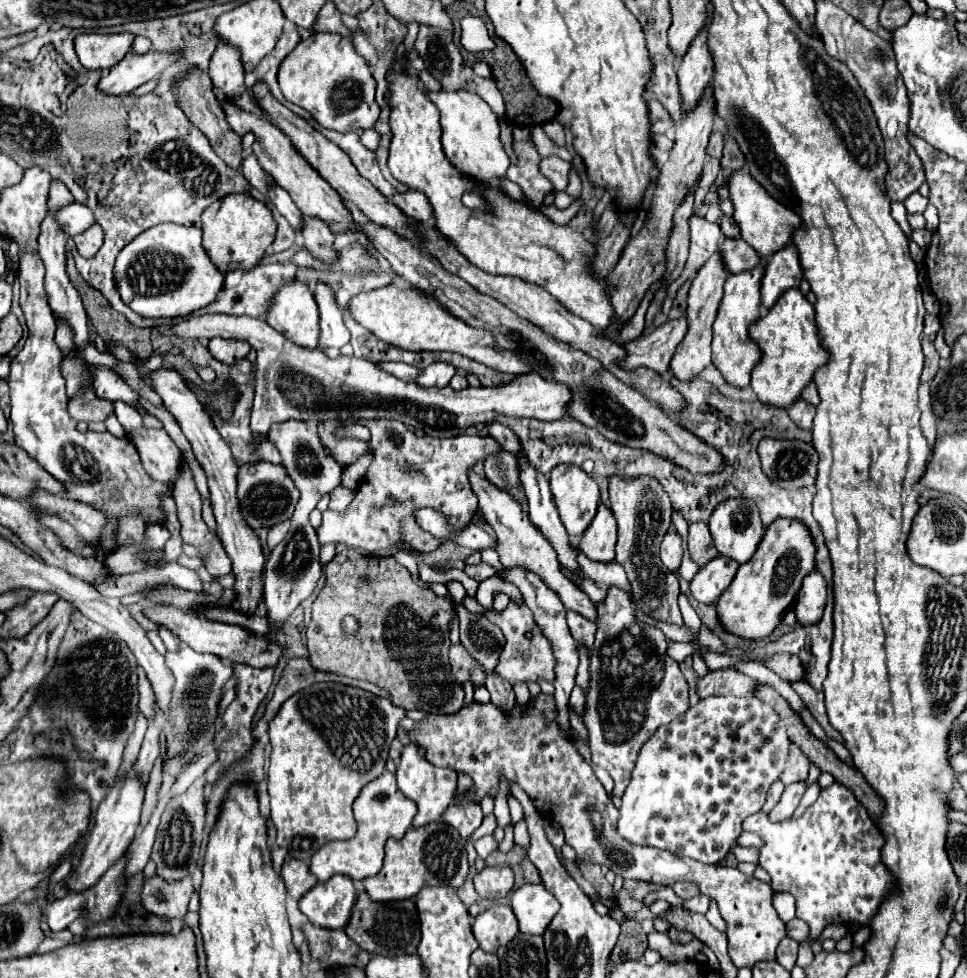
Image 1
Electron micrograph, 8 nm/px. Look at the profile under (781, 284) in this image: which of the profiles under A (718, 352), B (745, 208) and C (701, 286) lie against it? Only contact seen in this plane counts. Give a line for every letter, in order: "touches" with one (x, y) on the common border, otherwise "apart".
A: touches (760, 284)
B: touches (778, 251)
C: apart

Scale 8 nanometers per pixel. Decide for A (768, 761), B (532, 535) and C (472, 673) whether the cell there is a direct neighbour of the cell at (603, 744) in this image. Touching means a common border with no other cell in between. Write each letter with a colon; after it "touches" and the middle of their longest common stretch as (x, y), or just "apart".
A: touches (643, 745)
B: touches (597, 613)
C: apart

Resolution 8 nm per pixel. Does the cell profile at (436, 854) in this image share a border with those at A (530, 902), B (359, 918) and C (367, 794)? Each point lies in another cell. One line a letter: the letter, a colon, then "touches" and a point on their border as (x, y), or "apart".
A: apart
B: touches (383, 901)
C: touches (384, 854)

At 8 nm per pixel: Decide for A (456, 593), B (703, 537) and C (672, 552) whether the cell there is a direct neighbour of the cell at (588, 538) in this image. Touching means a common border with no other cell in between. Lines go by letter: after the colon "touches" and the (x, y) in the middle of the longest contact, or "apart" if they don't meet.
A: apart
B: apart
C: apart

